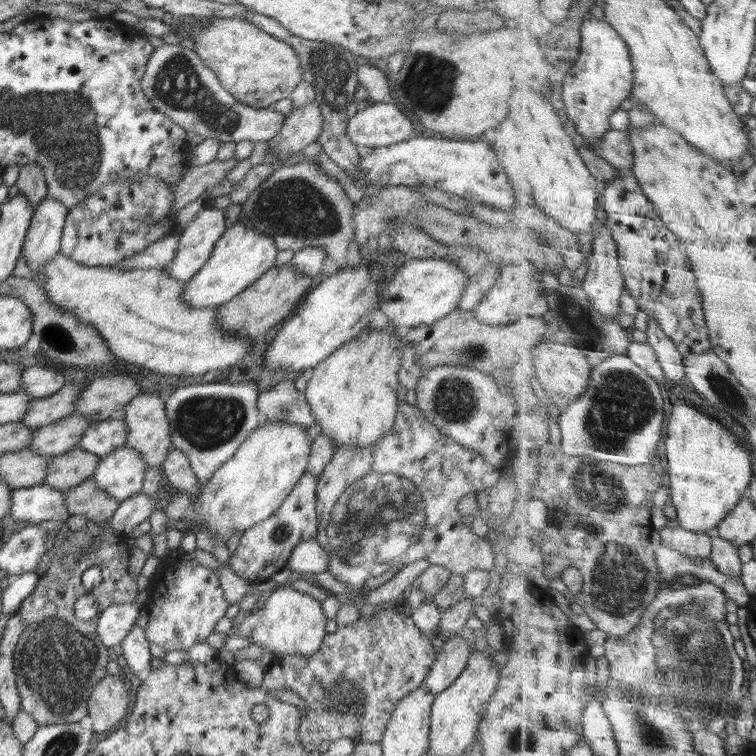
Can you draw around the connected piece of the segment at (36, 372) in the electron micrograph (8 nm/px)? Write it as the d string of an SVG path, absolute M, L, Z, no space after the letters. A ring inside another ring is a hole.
M44 365L24 367L20 377L20 391L32 399L51 396L65 386L65 377L60 372L48 370Z

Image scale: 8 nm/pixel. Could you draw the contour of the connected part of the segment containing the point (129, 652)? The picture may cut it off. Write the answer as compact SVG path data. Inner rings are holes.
M134 625L121 642L122 654L127 660L130 670L136 675L140 675L150 667L152 655L148 643L145 631L138 625Z

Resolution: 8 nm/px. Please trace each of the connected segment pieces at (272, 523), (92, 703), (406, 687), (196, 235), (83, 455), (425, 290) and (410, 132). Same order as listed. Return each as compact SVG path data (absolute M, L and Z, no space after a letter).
M304 473L273 516L243 532L238 547L229 558L231 569L248 582L269 583L273 574L287 566L293 548L309 538L316 538L316 491L317 478Z
M104 676L94 685L87 702L87 712L93 719L92 730L103 734L116 728L126 716L128 704L128 690L119 676Z
M384 605L377 606L374 609L363 612L357 616L357 619L348 626L338 626L337 630L332 633L327 633L324 637L323 643L320 645L318 652L315 652L311 657L303 657L302 655L280 655L274 656L271 660L271 665L265 669L263 676L262 688L265 690L271 690L274 692L277 689L285 688L286 690L292 690L298 693L302 699L308 703L310 711L303 711L301 717L301 723L299 726L299 739L302 748L306 752L311 753L313 750L318 750L321 742L328 740L338 740L339 738L351 738L356 744L357 743L379 743L382 740L386 725L390 720L390 715L395 709L396 703L403 697L406 696L412 689L418 688L424 684L425 678L430 672L431 667L437 657L437 652L431 643L431 637L424 635L421 630L414 624L410 615L405 614L398 608L398 605Z
M207 206L204 210L198 212L192 222L188 223L186 228L180 233L179 247L169 266L162 271L167 272L174 280L181 283L188 282L199 270L204 263L210 258L215 244L226 230L226 211Z
M79 447L49 458L44 484L62 492L70 490L91 478L98 467L98 461L100 457Z
M431 258L407 259L396 271L396 274L387 280L387 284L379 295L379 309L389 318L390 326L400 330L407 330L416 325L434 324L435 320L444 318L444 316L458 308L468 281L469 277L452 261Z
M394 102L370 103L347 122L348 138L356 146L390 146L415 136L414 132L412 120Z

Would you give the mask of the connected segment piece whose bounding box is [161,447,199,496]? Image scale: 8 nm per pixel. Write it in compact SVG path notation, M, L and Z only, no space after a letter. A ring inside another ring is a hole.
M171 448L161 468L171 486L177 488L179 493L186 492L193 496L199 491L197 478L191 469L190 462L184 452L180 452L178 448Z

